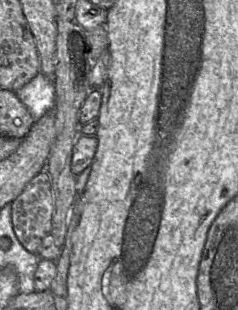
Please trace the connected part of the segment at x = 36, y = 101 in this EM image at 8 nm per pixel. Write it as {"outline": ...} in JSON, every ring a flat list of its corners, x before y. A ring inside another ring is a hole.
{"outline":[[39,72,30,82,16,91,16,95,27,107,34,122,49,110,55,109,54,81,42,72]]}

